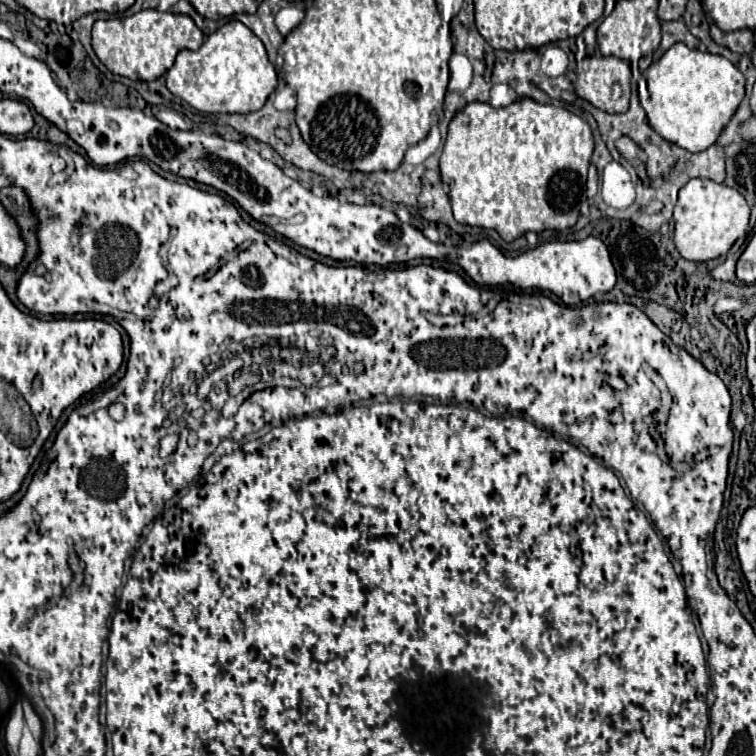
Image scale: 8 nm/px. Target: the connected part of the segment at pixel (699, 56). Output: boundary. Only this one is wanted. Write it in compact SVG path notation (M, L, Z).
M675 43L643 73L638 82L638 97L650 126L663 139L695 153L711 147L737 111L745 97L745 77L721 55Z

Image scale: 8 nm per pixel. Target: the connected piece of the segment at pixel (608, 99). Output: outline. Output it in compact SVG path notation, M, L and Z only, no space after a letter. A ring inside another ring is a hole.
M599 50L592 56L587 56L581 63L577 63L577 81L575 91L581 99L587 99L597 109L607 113L625 113L629 109L631 97L631 69L619 57L603 56Z

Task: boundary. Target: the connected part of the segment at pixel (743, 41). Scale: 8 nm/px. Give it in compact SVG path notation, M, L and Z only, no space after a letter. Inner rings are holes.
M711 25L711 37L713 37L715 43L729 47L735 53L751 53L753 47L755 47L753 31L749 29L725 33L717 25Z

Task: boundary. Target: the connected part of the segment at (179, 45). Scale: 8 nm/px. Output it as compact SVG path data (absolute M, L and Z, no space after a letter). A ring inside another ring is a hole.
M145 9L123 19L115 17L105 21L103 19L95 21L91 39L95 55L109 71L129 79L153 81L173 65L181 49L191 49L191 51L199 49L203 43L203 33L189 15Z

